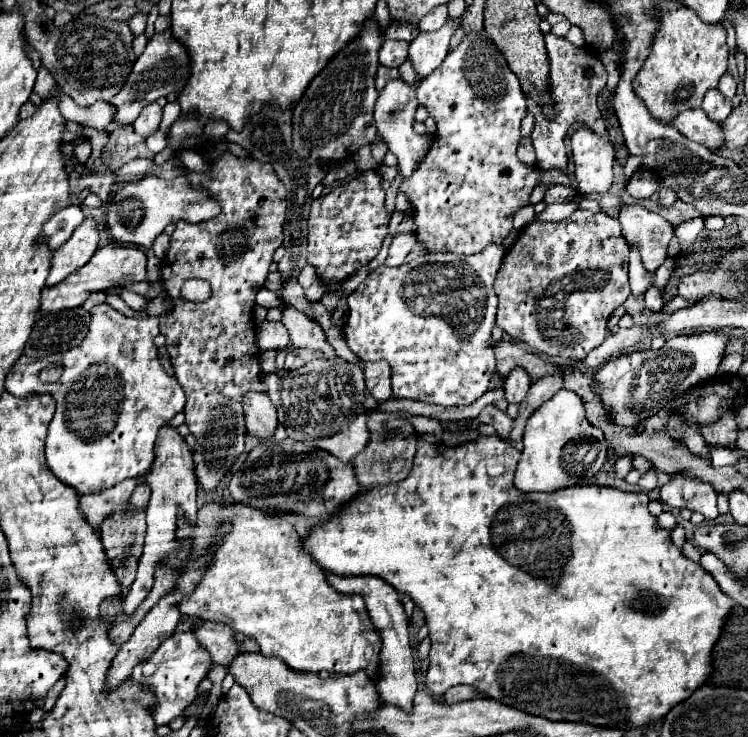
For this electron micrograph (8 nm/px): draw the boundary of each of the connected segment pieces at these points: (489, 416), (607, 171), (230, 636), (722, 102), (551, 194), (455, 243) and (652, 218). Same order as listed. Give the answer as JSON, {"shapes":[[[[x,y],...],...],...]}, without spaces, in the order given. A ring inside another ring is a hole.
{"shapes":[[[[494,405],[484,407],[482,413],[478,415],[478,421],[480,421],[480,423],[488,423],[488,425],[492,425],[492,427],[498,431],[498,435],[500,435],[502,439],[508,439],[508,433],[510,433],[512,423],[514,423],[504,411],[496,409]]],[[[578,127],[572,135],[572,157],[576,163],[576,183],[582,195],[600,197],[612,185],[612,165],[614,165],[614,145],[608,139],[598,137],[590,127]]],[[[206,621],[204,625],[196,627],[196,637],[200,639],[202,647],[208,649],[214,663],[228,667],[236,655],[240,655],[240,649],[236,645],[234,631],[224,623],[212,623]]],[[[712,89],[704,95],[704,101],[702,101],[702,109],[706,111],[706,115],[718,123],[722,123],[730,111],[732,111],[732,101],[726,99],[718,89]]],[[[554,185],[546,191],[546,197],[544,197],[544,203],[552,205],[552,203],[568,203],[568,201],[574,201],[576,199],[576,189],[572,187],[566,187],[566,185]]],[[[468,33],[462,43],[448,53],[448,59],[420,81],[416,97],[437,126],[428,155],[400,185],[400,191],[414,207],[418,243],[424,245],[428,253],[450,251],[458,255],[474,255],[490,243],[502,243],[514,231],[516,211],[530,205],[530,193],[540,183],[540,169],[536,165],[524,165],[516,157],[520,125],[526,117],[526,97],[518,77],[510,71],[504,55],[500,55],[500,49],[494,47],[488,35]]],[[[640,205],[622,207],[618,219],[622,225],[622,237],[626,239],[626,243],[630,247],[636,245],[640,249],[642,263],[644,263],[644,267],[648,267],[648,271],[656,271],[668,259],[668,243],[674,235],[674,227],[664,217],[658,217],[658,213],[652,213]]]]}

